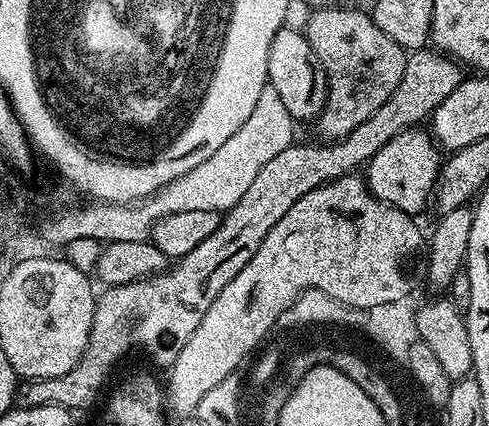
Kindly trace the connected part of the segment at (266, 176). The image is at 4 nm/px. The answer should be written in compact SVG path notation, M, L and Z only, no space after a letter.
M434 50L412 51L405 62L405 74L401 74L401 82L397 82L397 90L393 90L389 102L385 102L385 106L381 106L381 110L377 110L377 114L370 116L364 124L357 126L353 134L334 142L318 142L319 144L293 142L285 150L281 150L281 154L276 154L257 173L257 178L253 178L249 190L241 194L241 202L237 202L222 213L217 230L213 230L213 234L209 234L209 238L205 238L201 246L196 246L194 250L189 250L189 254L178 257L176 264L179 265L176 268L168 266L155 276L146 276L144 280L104 287L95 301L93 326L89 330L89 342L81 362L77 362L77 366L73 366L69 374L30 381L26 385L27 389L24 392L22 389L18 393L18 403L25 408L42 404L60 404L62 408L72 410L87 408L99 395L100 397L104 395L108 387L107 379L114 374L115 367L130 352L144 352L157 367L163 368L162 370L170 369L177 354L181 354L181 346L185 346L185 342L193 338L193 330L201 326L201 318L205 318L205 310L213 306L213 298L217 298L217 294L221 294L221 290L229 286L229 282L233 282L237 274L241 274L245 262L249 262L249 258L257 254L257 246L265 242L265 234L269 234L269 230L277 226L279 219L289 211L289 206L293 206L293 202L297 202L297 198L309 194L309 190L317 190L317 186L330 184L337 178L352 175L356 170L362 169L367 161L373 158L373 154L377 154L377 150L381 150L381 146L389 142L389 138L397 138L397 134L401 134L407 128L422 125L435 108L441 106L441 102L445 102L445 98L449 98L453 90L457 90L457 86L463 79L465 79L465 72L458 60L452 60L450 56L444 56L442 52Z

